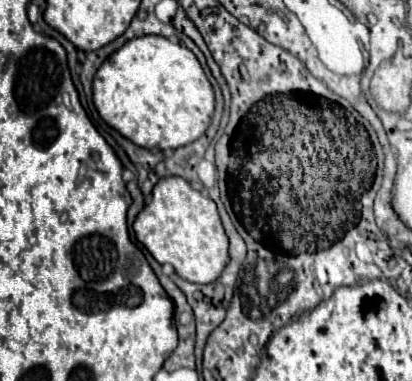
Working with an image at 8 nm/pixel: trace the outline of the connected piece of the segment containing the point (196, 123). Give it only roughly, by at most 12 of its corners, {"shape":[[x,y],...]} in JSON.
{"shape":[[139,36],[93,78],[141,148],[205,134],[213,88],[179,42]]}

